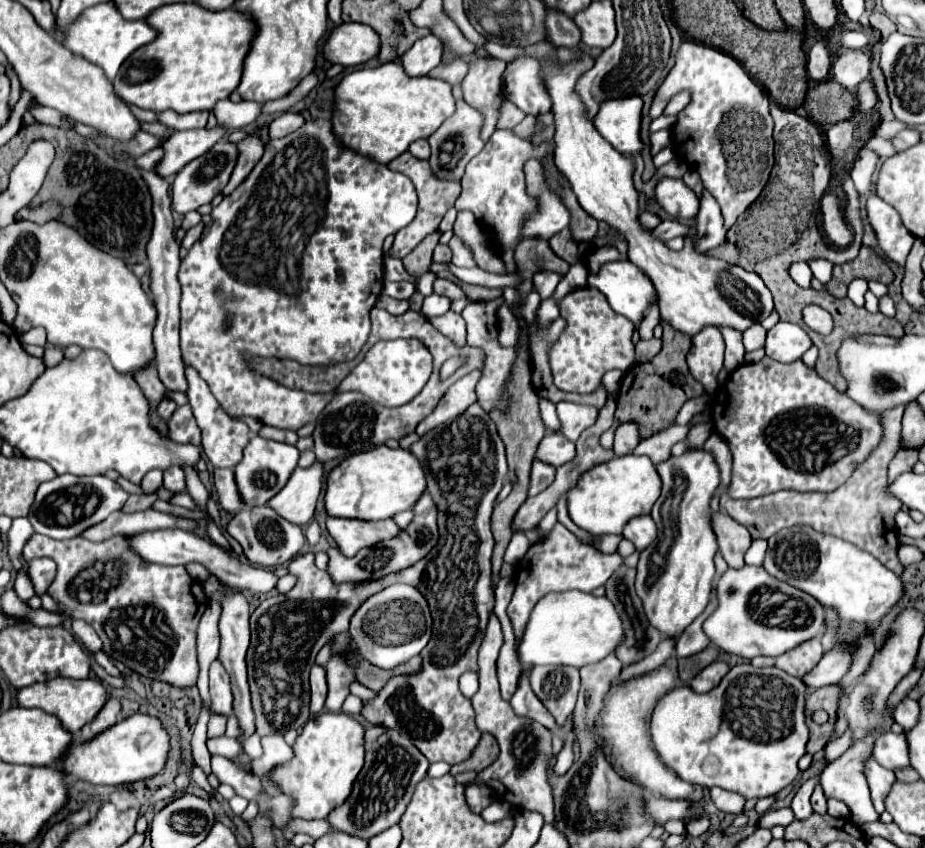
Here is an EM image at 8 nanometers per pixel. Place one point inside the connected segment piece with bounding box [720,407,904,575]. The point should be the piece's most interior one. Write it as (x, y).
(861, 511)

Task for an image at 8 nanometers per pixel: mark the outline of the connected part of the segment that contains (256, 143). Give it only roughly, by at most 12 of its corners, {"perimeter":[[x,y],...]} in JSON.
{"perimeter":[[258,137],[240,141],[242,155],[222,195],[230,195],[252,173],[264,155]]}

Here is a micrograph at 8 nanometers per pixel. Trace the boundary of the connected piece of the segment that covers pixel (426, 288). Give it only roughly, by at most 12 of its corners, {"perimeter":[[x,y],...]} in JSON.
{"perimeter":[[432,271],[420,277],[420,293],[424,297],[434,293],[436,273]]}

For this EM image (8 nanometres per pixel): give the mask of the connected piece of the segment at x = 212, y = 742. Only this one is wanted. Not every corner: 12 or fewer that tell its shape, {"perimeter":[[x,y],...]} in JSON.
{"perimeter":[[208,739],[208,751],[234,759],[240,753],[236,739]]}

